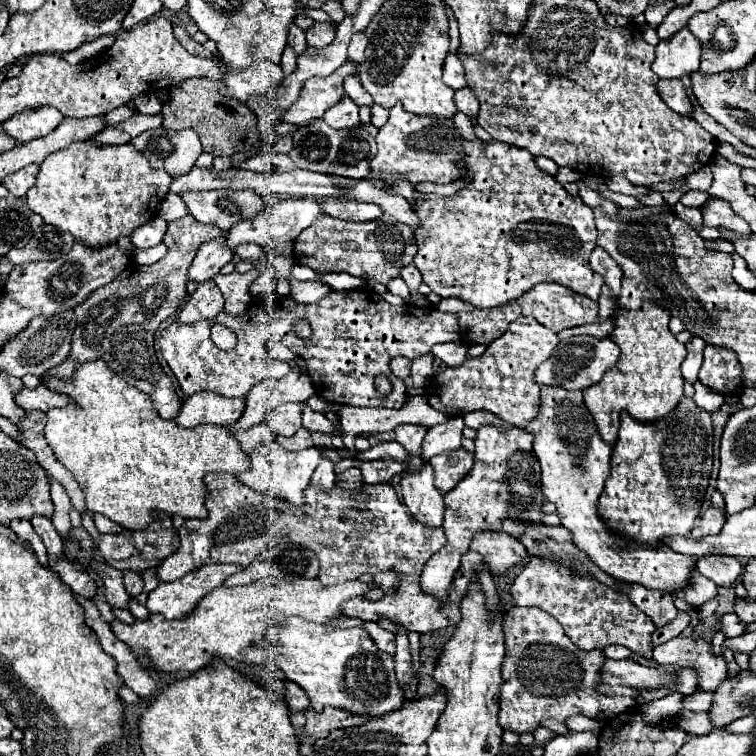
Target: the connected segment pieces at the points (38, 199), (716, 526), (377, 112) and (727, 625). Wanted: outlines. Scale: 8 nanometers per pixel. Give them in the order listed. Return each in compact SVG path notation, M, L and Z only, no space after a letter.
M73 142L73 146L51 154L39 168L35 186L27 192L27 206L39 214L47 224L55 226L61 232L69 232L77 242L89 248L105 248L115 244L123 236L131 236L135 228L143 226L157 216L159 204L169 192L173 178L165 170L155 170L149 162L131 146L95 146L93 142Z
M709 508L703 516L701 516L701 522L699 522L699 530L703 532L709 532L709 534L717 534L721 530L725 522L725 516L721 514L719 508Z
M373 104L373 108L371 108L371 124L377 126L377 128L381 128L387 122L387 118L389 118L389 110Z
M723 614L723 616L719 616L719 626L717 626L717 630L723 632L727 638L731 638L731 636L743 634L743 632L745 632L745 624L739 622L737 614Z

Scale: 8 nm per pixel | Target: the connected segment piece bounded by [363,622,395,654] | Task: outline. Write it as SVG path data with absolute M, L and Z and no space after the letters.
M365 622L363 628L369 632L369 636L379 646L379 650L383 650L387 654L395 654L395 634L393 632L383 630L377 622Z

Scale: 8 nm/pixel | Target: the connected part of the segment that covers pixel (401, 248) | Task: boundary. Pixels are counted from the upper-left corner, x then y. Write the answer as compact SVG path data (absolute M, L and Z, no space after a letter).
M325 216L313 226L305 228L293 242L293 258L297 264L313 268L321 278L331 272L351 272L367 280L387 284L391 278L401 274L403 266L409 266L417 254L417 242L413 230L401 222L345 222L339 218Z

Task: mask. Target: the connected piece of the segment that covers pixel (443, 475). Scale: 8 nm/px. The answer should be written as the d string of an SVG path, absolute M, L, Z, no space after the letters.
M459 448L449 454L433 456L429 464L435 470L435 488L441 494L447 494L465 474L469 474L469 470L473 468L473 456L469 456L465 448Z

